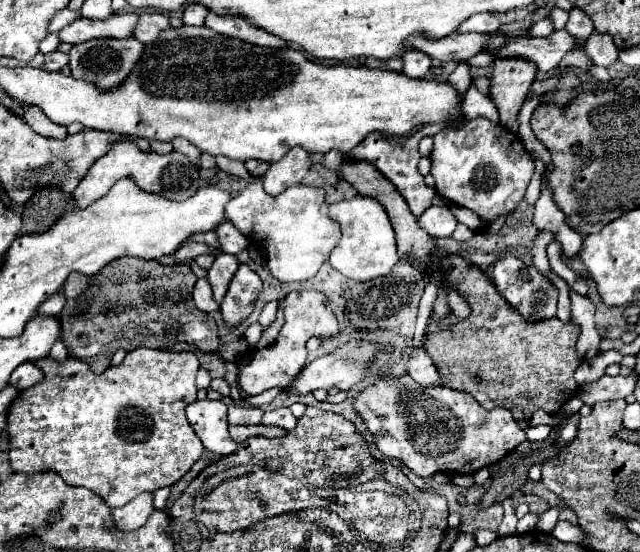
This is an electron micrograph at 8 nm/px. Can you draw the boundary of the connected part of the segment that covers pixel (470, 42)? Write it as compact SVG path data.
M503 31L495 33L465 33L465 35L447 35L447 39L429 41L421 35L413 35L407 43L413 49L419 49L427 53L431 59L439 61L467 61L483 51L487 41L491 41L493 35L503 35Z

